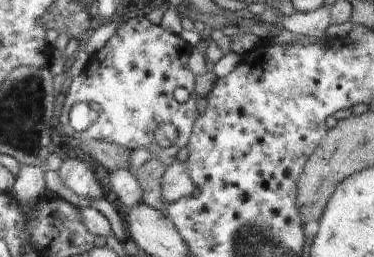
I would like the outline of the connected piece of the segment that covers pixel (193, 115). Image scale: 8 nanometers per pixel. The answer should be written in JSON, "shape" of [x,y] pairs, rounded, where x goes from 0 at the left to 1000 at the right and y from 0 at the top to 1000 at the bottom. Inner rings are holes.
{"shape":[[[390,62],[318,89],[316,117],[278,183],[241,218],[217,292],[195,300],[155,463],[158,514],[150,529],[184,533],[187,510],[171,494],[182,482],[190,416],[201,401],[233,401],[243,440],[259,440],[259,455],[222,518],[195,518],[195,537],[310,556],[345,584],[388,572],[430,642],[452,650],[479,580],[503,564],[532,444],[521,416],[529,377],[519,354],[524,300],[500,253],[513,191],[479,132],[409,93]],[[473,339],[489,339],[508,362],[495,401],[481,401],[463,374]],[[441,479],[465,486],[476,510],[473,545],[449,572],[428,568],[414,541],[414,510]]]}

